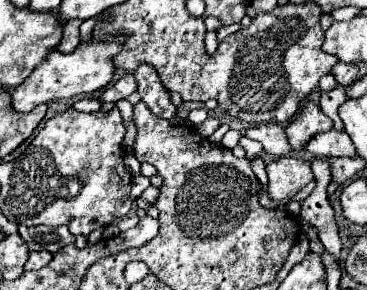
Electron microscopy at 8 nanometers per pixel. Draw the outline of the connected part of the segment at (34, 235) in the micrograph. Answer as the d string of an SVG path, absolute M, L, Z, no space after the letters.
M19 225L19 235L25 239L25 243L31 251L55 253L57 249L63 249L65 245L75 243L75 237L69 233L69 229L65 225L63 227L25 227L25 225Z

